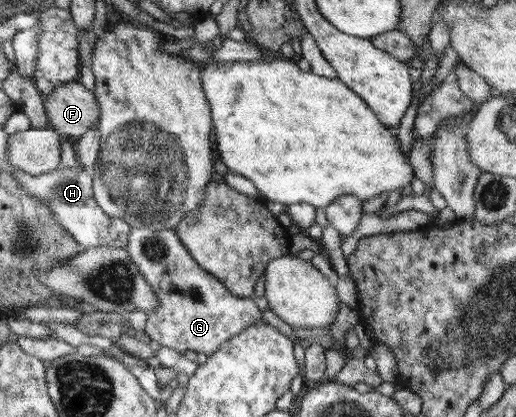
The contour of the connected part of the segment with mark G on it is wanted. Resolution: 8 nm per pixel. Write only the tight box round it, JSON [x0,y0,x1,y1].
[126,228,263,356]

